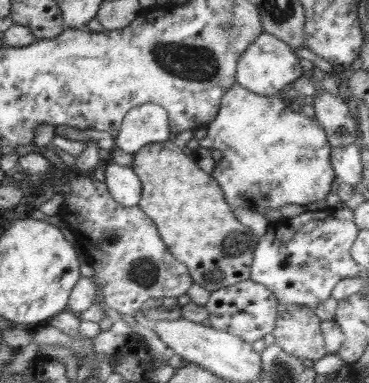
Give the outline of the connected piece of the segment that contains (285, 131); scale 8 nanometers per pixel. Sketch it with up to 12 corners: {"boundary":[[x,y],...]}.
{"boundary":[[226,90],[200,147],[233,210],[327,200],[337,177],[294,100]]}

